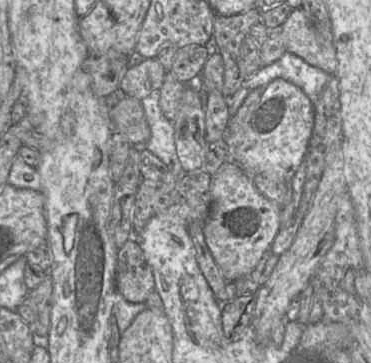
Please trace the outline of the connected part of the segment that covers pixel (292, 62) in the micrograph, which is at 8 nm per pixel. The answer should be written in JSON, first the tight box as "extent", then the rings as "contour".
{"extent":[243,52,331,106],"contour":[[[285,52],[276,62],[257,70],[243,85],[265,87],[274,79],[282,78],[299,87],[314,106],[330,77],[331,74],[324,70],[310,65],[295,54]]]}

